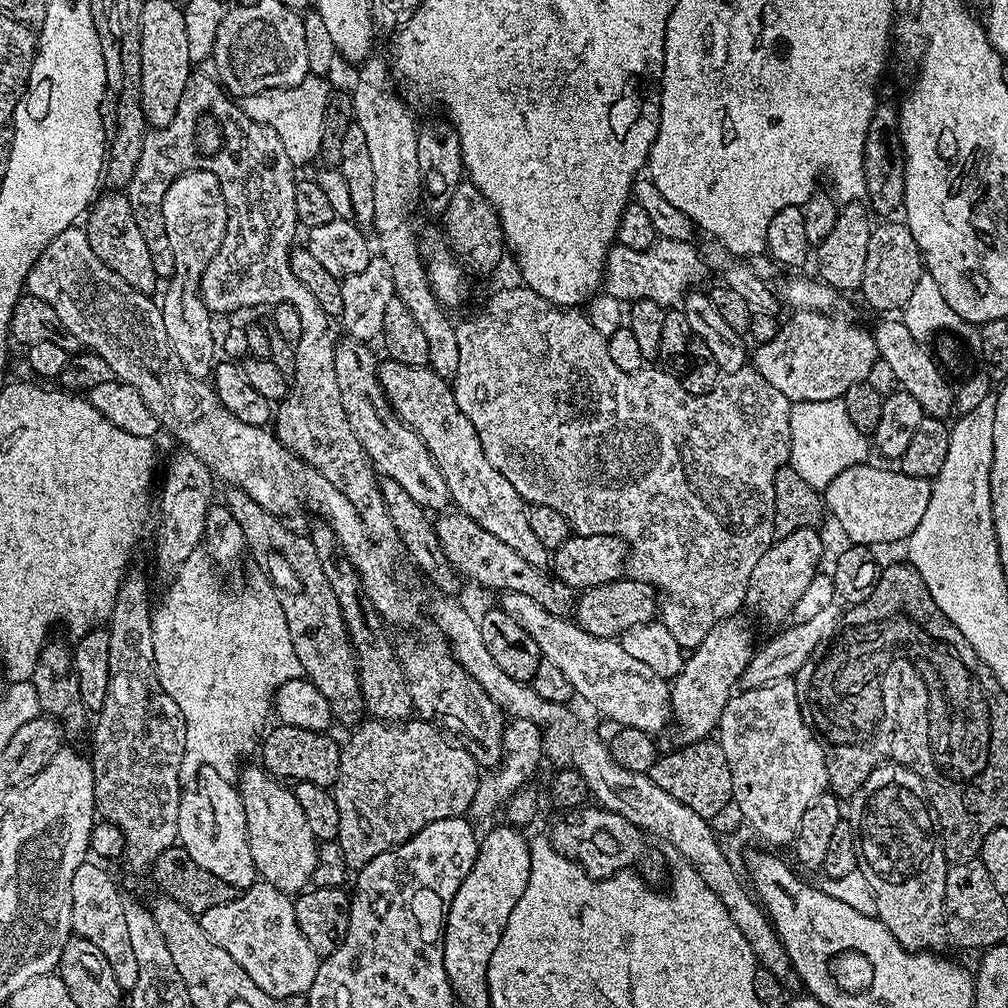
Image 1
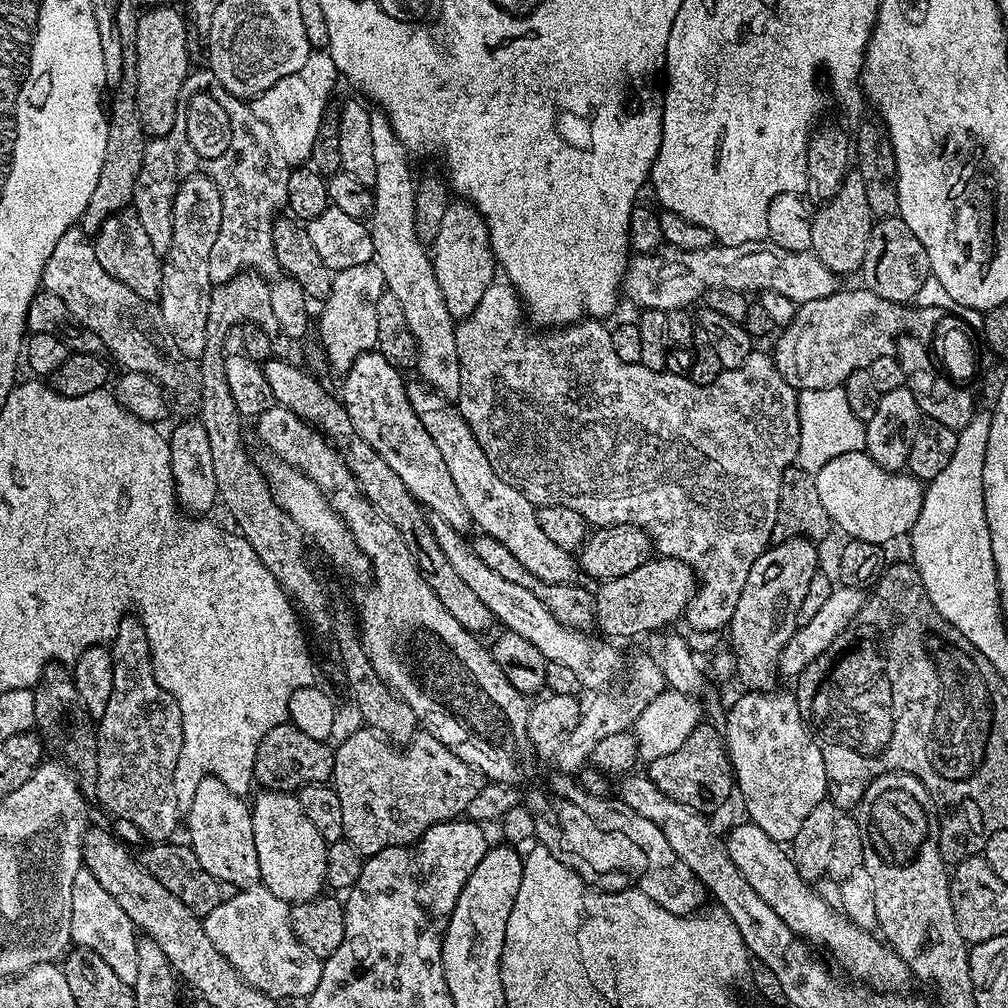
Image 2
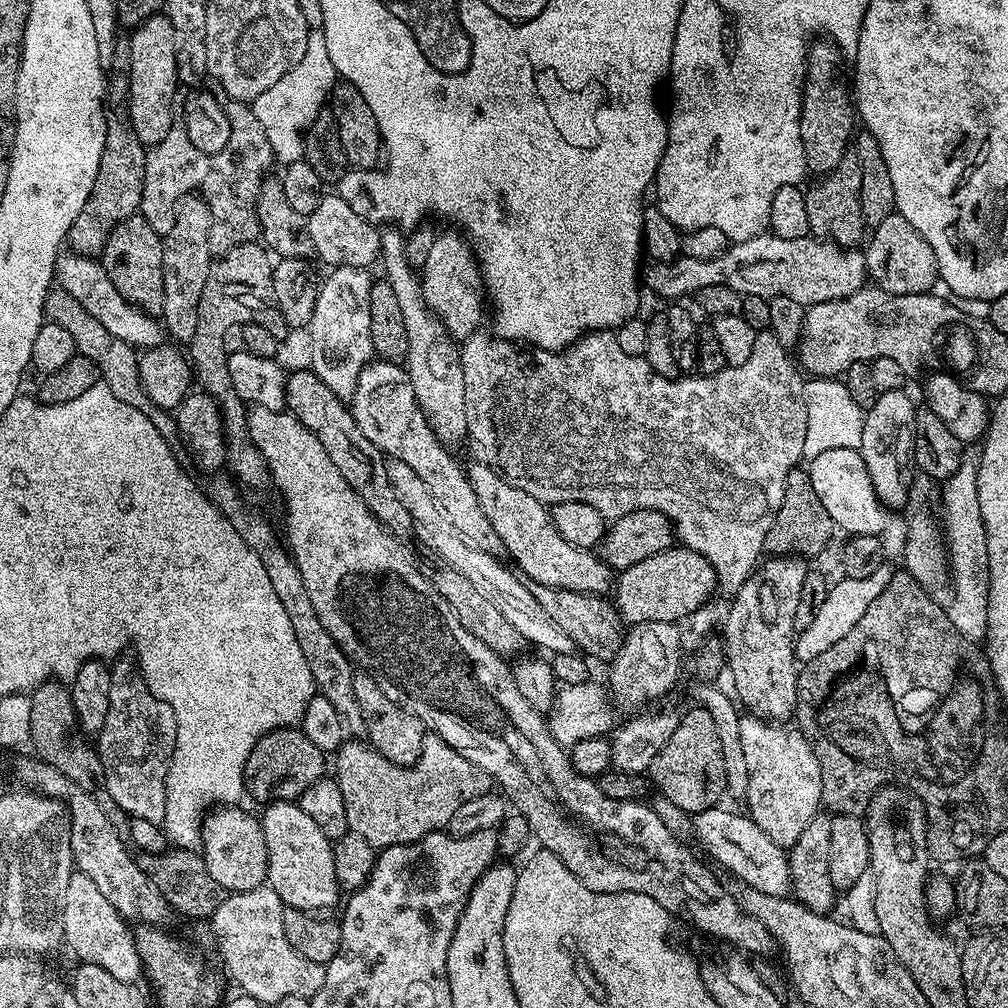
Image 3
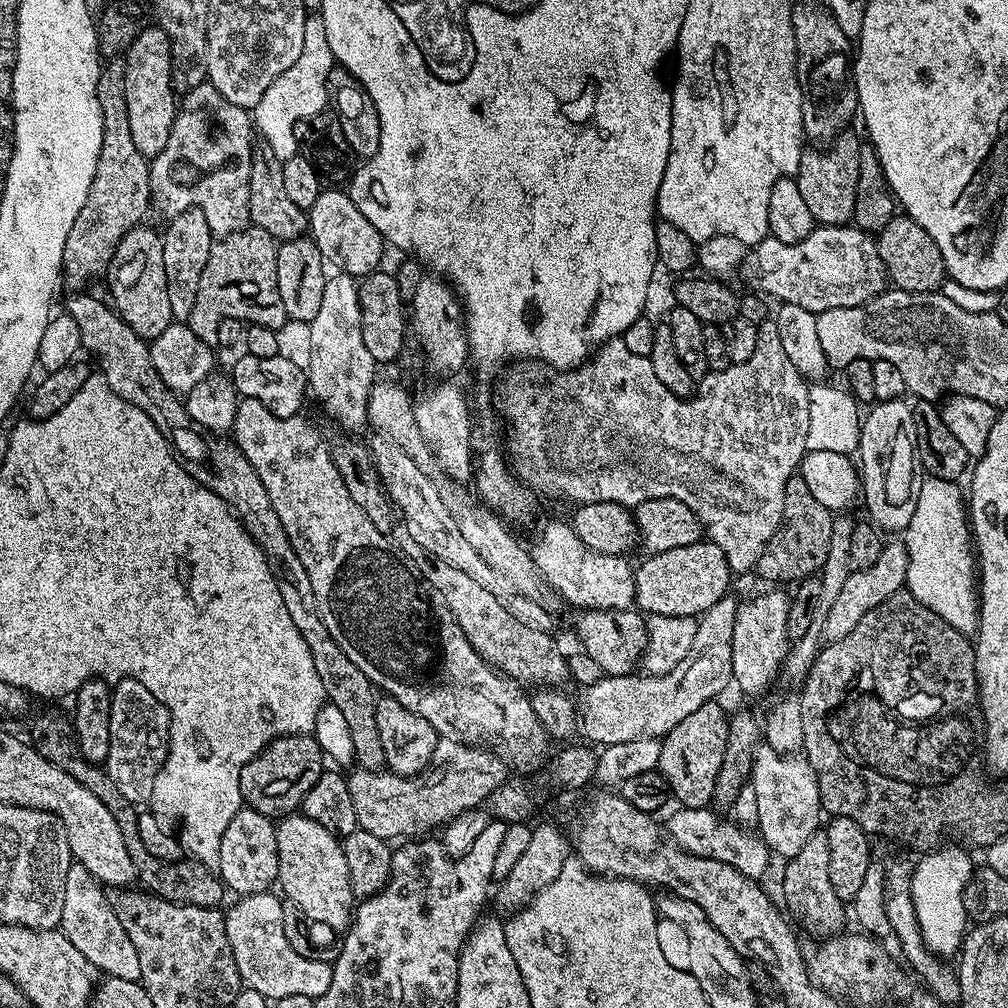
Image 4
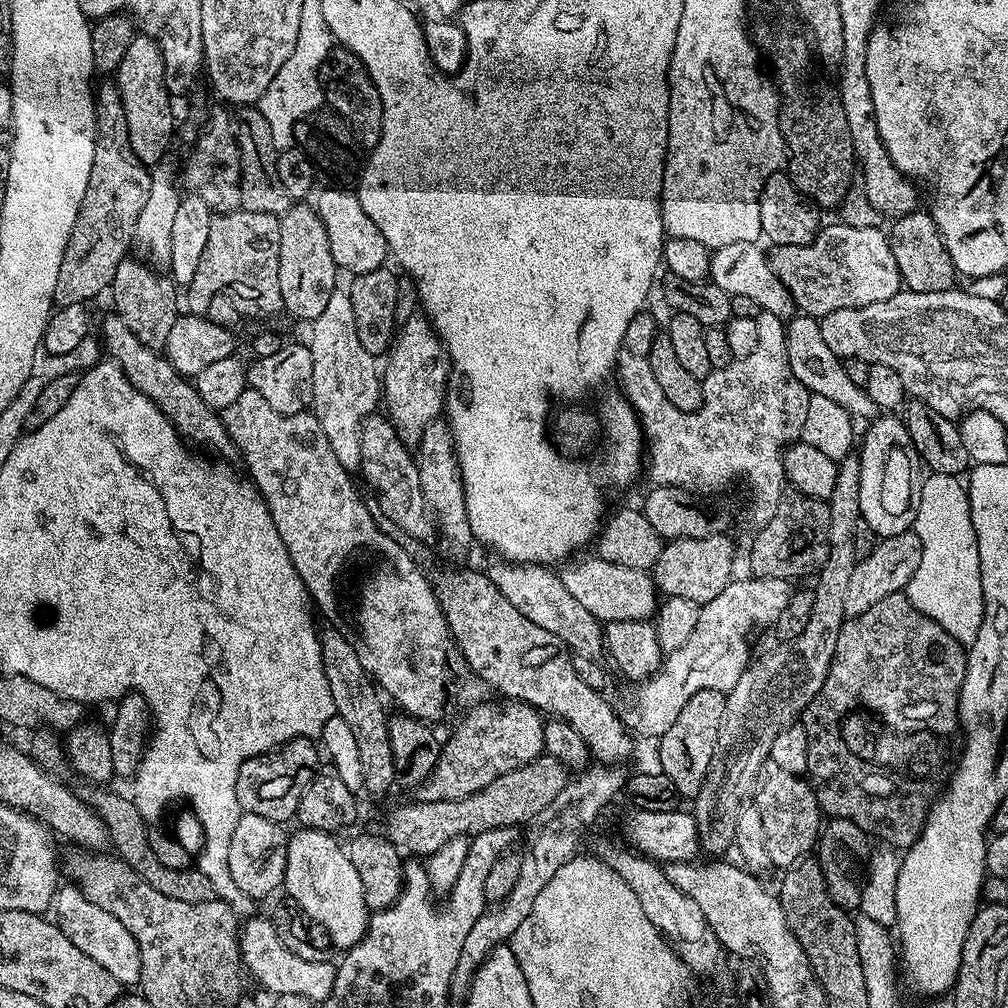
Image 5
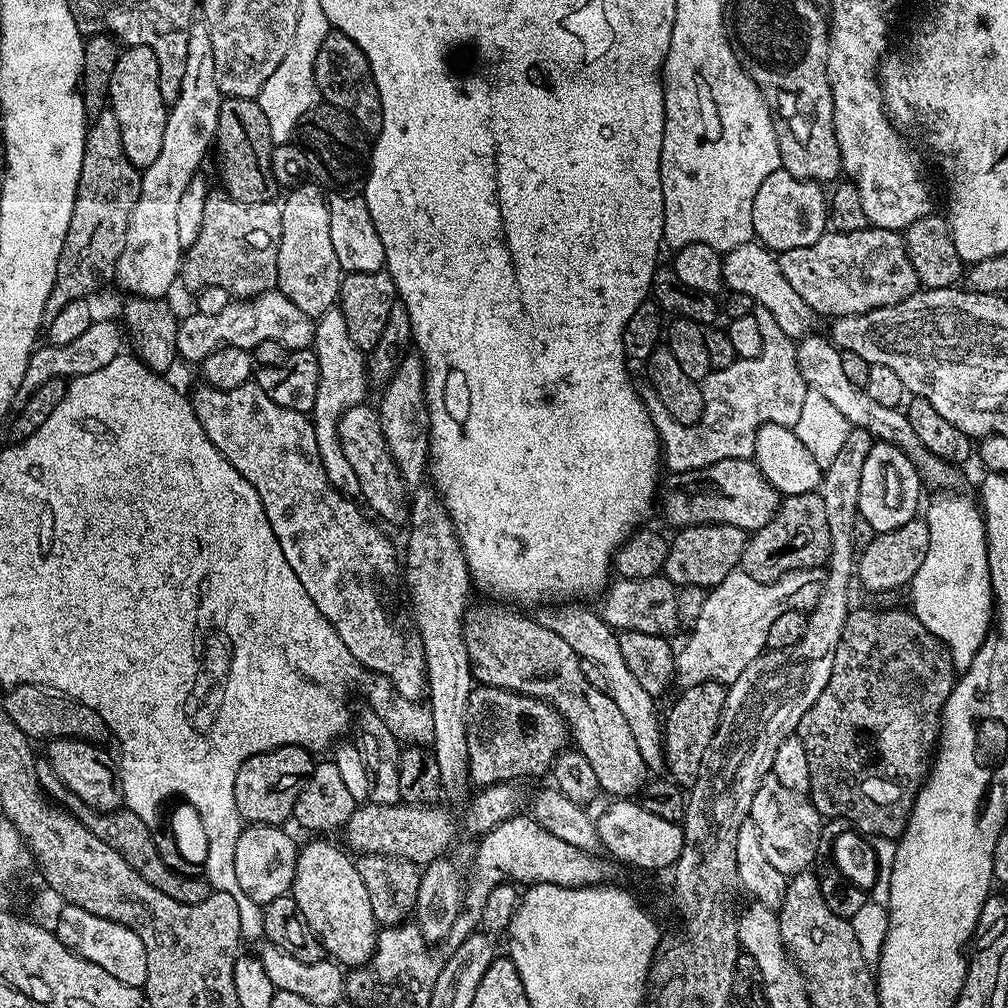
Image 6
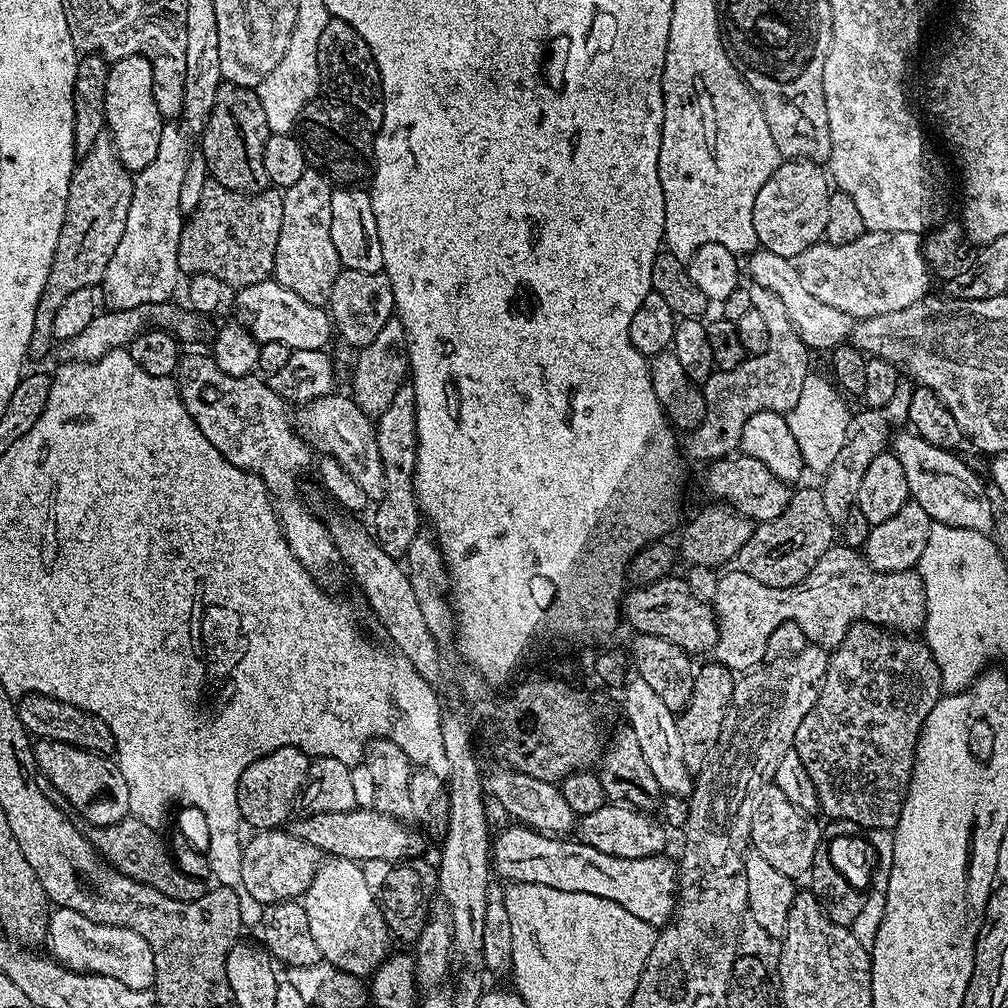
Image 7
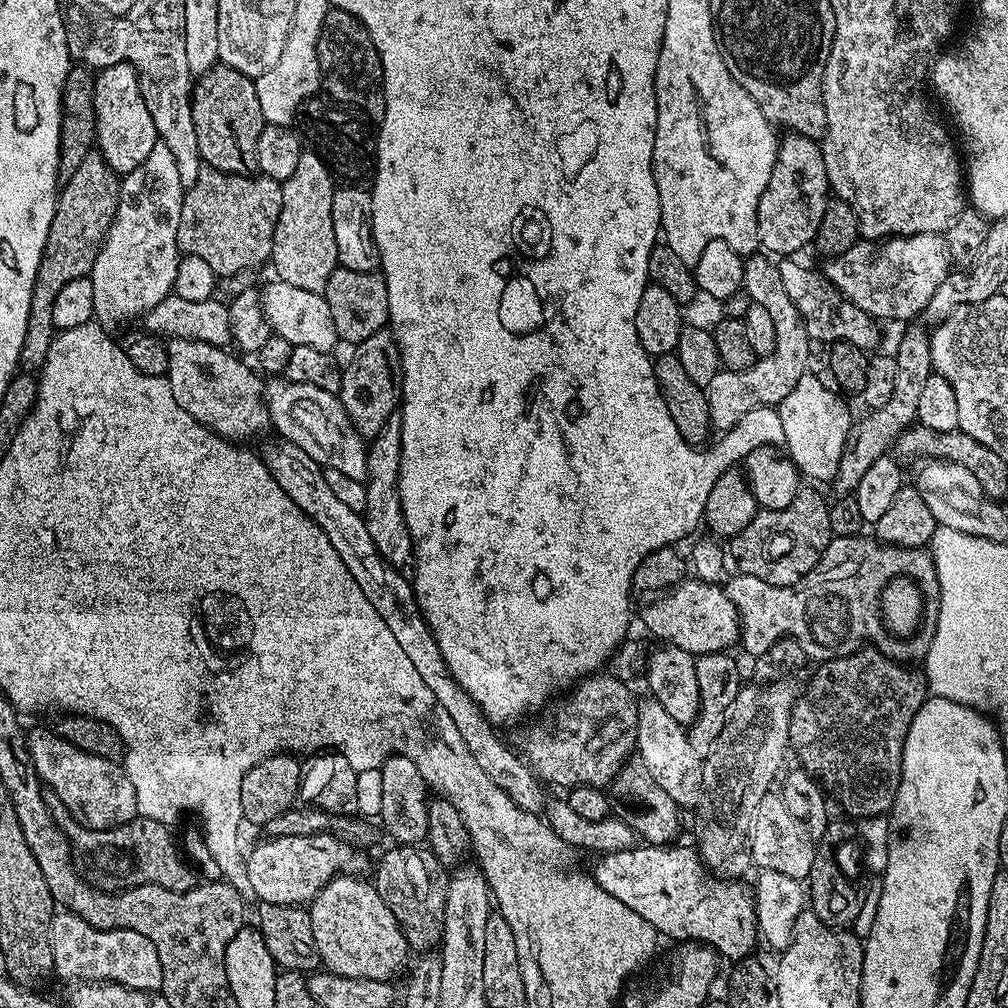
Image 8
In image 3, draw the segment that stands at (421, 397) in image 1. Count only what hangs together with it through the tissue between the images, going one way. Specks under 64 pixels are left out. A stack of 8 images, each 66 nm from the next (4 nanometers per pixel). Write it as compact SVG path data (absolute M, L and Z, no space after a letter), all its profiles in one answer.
M479 463L467 465L470 486L474 494L478 494L478 502L482 510L486 510L490 526L494 526L494 532L502 538L507 555L512 555L511 563L528 580L551 588L585 592L590 596L613 591L613 569L595 551L570 546L570 542L566 542L566 538L562 538L562 534L558 534L558 530L552 525L549 509L541 500L535 500L530 494L526 494L526 490L518 490L508 483L491 464Z

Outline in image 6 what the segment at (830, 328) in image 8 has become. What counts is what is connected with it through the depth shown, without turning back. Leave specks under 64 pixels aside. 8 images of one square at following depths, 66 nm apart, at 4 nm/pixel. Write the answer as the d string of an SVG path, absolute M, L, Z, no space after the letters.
M753 242L731 248L723 257L723 262L724 288L728 292L750 294L750 298L754 298L759 307L766 308L774 314L778 326L782 326L782 330L786 330L786 334L790 337L800 338L813 331L812 308L794 292L790 282L782 274L777 257L763 244Z

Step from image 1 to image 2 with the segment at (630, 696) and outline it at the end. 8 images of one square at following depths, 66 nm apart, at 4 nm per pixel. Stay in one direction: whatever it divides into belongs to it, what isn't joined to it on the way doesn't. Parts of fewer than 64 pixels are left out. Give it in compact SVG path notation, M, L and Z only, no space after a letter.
M433 515L430 523L442 554L450 558L458 578L462 578L462 582L466 582L466 586L470 586L470 590L474 590L474 594L482 598L493 617L499 623L501 620L507 631L522 634L526 642L531 642L532 645L538 646L538 650L542 650L548 661L570 666L584 688L611 685L621 675L620 652L612 645L615 643L605 642L603 639L595 640L594 637L588 636L592 634L587 631L562 626L562 622L558 622L558 618L554 618L554 614L550 614L550 610L546 610L546 606L538 602L538 598L534 598L530 590L516 585L515 582L506 582L502 574L490 570L490 566L486 566L486 562L482 562L482 558L478 558L478 554L472 550L471 543L467 539L464 541L465 537L454 531L441 516Z

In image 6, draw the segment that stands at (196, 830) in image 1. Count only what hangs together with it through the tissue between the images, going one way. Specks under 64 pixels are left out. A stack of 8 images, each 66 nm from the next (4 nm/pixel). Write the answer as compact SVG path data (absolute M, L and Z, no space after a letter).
M248 824L241 831L238 846L234 849L234 874L238 874L238 883L261 906L274 902L279 896L289 895L296 881L298 844L284 830L274 824Z

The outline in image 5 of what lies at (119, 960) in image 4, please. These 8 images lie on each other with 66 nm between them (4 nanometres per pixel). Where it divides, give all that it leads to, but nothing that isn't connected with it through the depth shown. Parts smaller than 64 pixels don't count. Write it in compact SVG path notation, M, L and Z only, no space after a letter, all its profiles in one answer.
M71 882L59 885L54 901L55 912L57 916L55 919L66 934L66 938L70 938L70 942L74 942L74 946L78 946L82 954L94 958L94 962L98 962L102 970L110 970L110 974L114 974L114 978L118 978L122 986L139 985L142 958L138 942L130 934L130 930L126 930L126 926L122 926L122 922L114 918L114 914L94 906L94 902L90 902L90 898L86 898L86 894L82 894L82 890Z

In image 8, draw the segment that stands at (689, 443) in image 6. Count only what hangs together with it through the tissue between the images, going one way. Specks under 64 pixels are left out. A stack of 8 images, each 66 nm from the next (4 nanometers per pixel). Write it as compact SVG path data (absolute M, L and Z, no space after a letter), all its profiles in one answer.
M752 254L744 262L744 286L752 303L766 306L770 318L774 321L774 350L769 356L761 356L756 363L741 372L721 370L714 374L714 378L707 386L708 405L713 429L717 433L729 432L746 414L746 410L754 410L765 406L779 406L798 386L798 378L802 378L809 371L808 355L814 348L814 342L808 337L802 314L790 302L790 294L782 284L780 269L767 255Z

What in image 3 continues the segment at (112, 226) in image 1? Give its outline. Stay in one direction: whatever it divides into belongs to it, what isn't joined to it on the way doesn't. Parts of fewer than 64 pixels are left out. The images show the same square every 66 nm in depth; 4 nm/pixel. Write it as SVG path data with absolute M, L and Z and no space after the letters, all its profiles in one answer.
M137 214L118 222L102 253L102 263L110 280L122 298L135 308L159 317L164 311L164 271L162 254L164 242L146 218Z

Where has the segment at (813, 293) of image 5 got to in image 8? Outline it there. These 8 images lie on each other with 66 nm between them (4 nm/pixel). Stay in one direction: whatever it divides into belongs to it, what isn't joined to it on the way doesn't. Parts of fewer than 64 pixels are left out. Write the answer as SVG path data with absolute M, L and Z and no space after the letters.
M919 232L917 235L910 236L897 236L897 237L885 237L882 241L873 241L861 239L856 242L854 246L848 251L844 251L842 255L831 257L825 264L825 268L822 268L825 279L835 285L840 293L843 294L848 300L854 302L859 309L863 310L868 316L871 316L876 320L906 320L905 322L911 321L912 317L916 314L921 315L926 308L930 298L933 297L935 290L938 286L941 286L942 282L950 273L950 259L948 255L948 246L945 237L939 232Z

